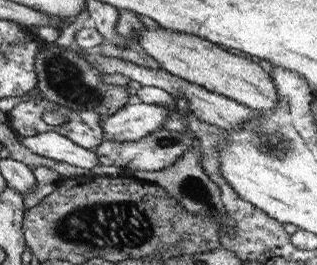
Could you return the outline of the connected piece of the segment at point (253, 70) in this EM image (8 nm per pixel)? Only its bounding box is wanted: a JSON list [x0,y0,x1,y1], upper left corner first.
[137,28,278,114]

